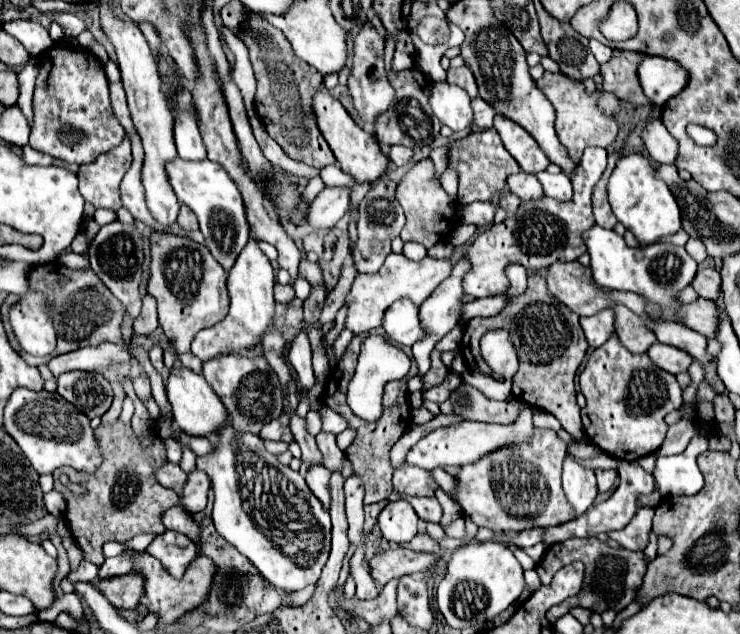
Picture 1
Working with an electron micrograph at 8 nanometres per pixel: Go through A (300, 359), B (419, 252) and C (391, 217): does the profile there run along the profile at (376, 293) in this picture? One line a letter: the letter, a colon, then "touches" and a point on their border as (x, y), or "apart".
A: apart
B: touches (413, 259)
C: touches (378, 268)

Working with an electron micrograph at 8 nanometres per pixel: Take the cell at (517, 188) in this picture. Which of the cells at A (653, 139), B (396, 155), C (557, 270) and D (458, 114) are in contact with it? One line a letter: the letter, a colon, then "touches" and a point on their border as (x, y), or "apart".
A: apart
B: apart
C: apart
D: apart

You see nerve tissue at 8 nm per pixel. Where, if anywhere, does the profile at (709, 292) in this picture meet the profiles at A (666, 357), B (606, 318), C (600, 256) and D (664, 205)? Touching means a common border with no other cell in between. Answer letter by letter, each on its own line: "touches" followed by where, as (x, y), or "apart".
A: apart
B: apart
C: touches (694, 276)
D: apart

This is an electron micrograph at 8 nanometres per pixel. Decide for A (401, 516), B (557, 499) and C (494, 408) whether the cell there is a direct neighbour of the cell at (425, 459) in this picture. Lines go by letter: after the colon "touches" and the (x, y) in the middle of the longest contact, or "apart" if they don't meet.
A: apart
B: touches (499, 450)
C: touches (496, 423)

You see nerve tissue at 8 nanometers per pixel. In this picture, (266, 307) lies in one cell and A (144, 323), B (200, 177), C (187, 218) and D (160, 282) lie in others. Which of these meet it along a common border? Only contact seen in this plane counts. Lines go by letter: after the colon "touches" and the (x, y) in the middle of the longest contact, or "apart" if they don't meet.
A: apart
B: touches (238, 255)
C: apart
D: touches (219, 321)

